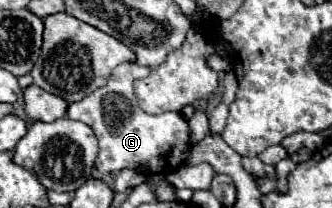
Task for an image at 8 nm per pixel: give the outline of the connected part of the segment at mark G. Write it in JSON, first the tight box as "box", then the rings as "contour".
{"box":[67,63,191,173],"contour":[[[123,63],[113,69],[107,85],[99,87],[85,99],[71,103],[67,117],[89,125],[99,141],[99,155],[95,159],[95,169],[103,173],[117,173],[125,167],[139,173],[163,173],[173,157],[173,169],[179,169],[191,151],[191,129],[187,119],[177,113],[149,115],[139,109],[133,91],[133,81],[149,75],[149,67],[137,63]]]}

